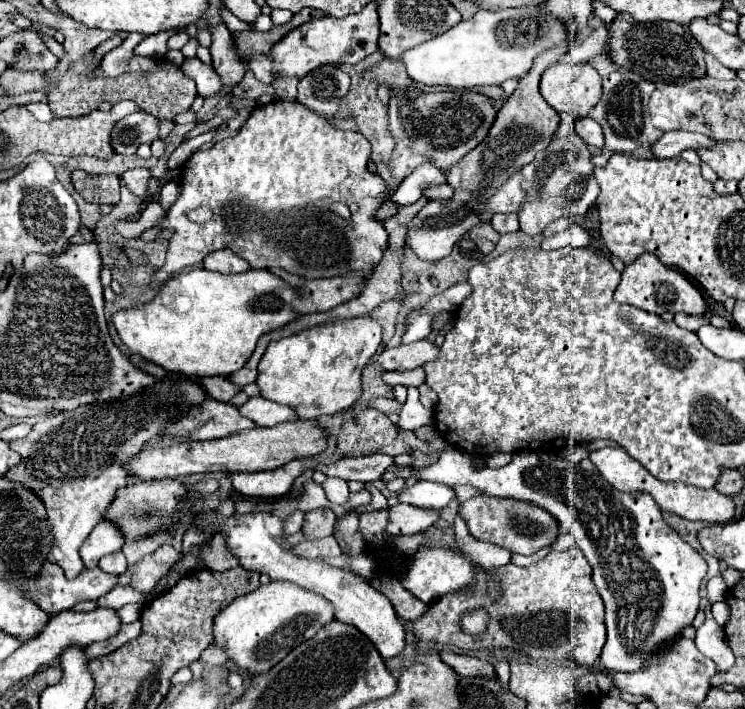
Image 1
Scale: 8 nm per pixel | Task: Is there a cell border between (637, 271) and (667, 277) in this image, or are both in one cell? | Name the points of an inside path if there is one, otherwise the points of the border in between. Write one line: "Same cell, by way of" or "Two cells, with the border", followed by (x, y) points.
Same cell, by way of (652, 274)

